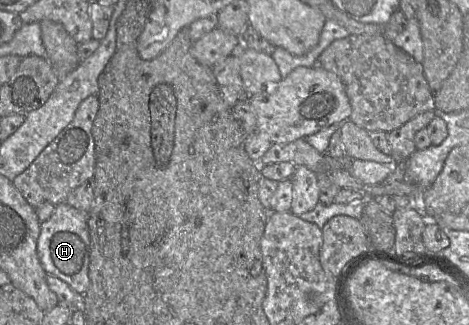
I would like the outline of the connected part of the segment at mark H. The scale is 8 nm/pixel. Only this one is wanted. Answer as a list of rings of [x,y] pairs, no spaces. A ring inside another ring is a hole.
[[[66,202],[55,205],[50,218],[41,222],[37,240],[37,253],[47,274],[67,283],[75,292],[84,295],[89,287],[90,232],[88,212],[74,208]]]

